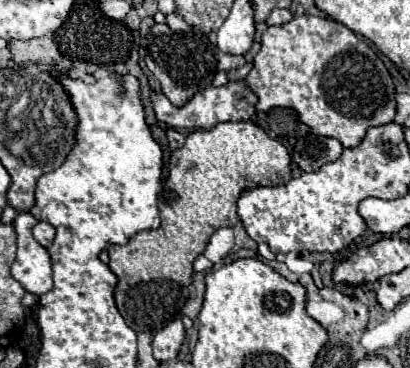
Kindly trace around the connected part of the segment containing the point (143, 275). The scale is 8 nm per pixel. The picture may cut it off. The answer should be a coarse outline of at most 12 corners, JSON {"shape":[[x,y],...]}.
{"shape":[[252,121],[172,153],[162,225],[110,245],[118,311],[158,333],[250,185],[290,181]]}

